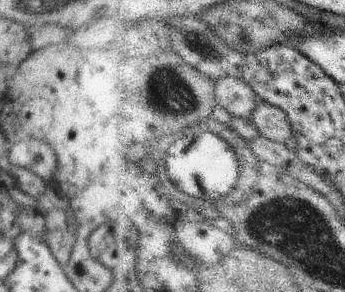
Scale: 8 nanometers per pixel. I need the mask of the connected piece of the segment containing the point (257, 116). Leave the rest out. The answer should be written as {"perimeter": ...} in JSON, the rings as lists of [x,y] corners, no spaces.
{"perimeter":[[[262,95],[257,96],[257,101],[252,119],[265,138],[284,144],[294,137],[290,115],[283,108],[274,106]]]}

